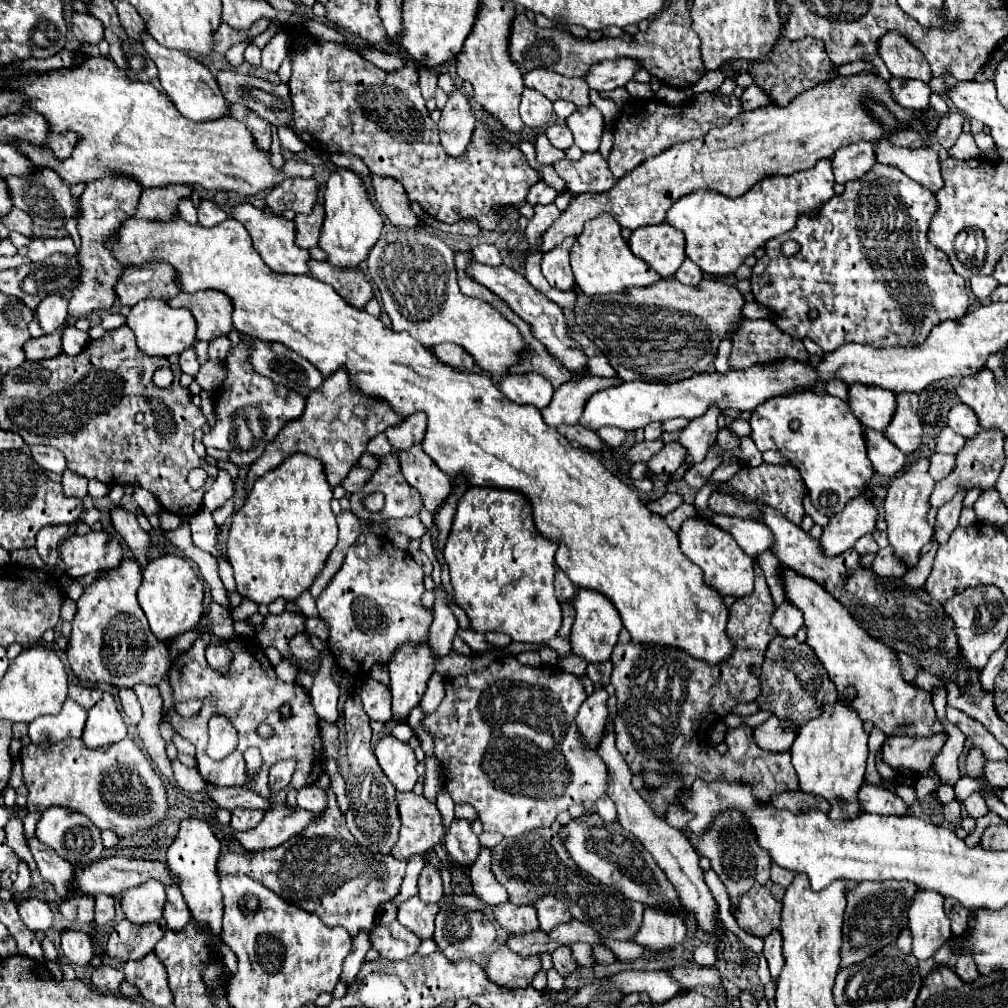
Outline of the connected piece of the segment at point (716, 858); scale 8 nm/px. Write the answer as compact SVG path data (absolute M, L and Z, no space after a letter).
M723 811L723 815L719 815L719 819L715 819L715 827L711 827L711 831L707 831L707 835L703 835L703 839L695 839L695 835L691 835L689 841L699 855L703 855L711 861L711 869L719 875L719 879L725 883L725 887L729 891L731 905L737 905L739 897L747 889L751 889L755 883L769 881L771 861L767 859L767 855L763 855L763 851L759 851L759 843L755 841L755 831L751 831L751 827L747 827L747 819L743 819L743 815L739 815L739 811Z

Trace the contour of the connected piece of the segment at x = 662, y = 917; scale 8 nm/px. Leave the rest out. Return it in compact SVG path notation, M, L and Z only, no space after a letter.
M645 907L643 925L635 935L635 941L653 951L675 949L687 933L687 923L675 911L663 911L663 907Z

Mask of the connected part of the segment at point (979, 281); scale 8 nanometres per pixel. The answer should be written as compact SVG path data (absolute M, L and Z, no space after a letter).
M973 275L969 279L969 285L971 285L971 291L977 299L989 299L989 295L993 293L993 289L999 285L995 277L983 277L983 275Z

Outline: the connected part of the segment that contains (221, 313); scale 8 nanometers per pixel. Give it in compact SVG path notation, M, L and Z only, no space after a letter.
M195 291L179 293L169 301L171 307L185 307L193 313L197 321L197 339L213 341L217 337L227 337L233 331L231 323L231 303L221 291Z

